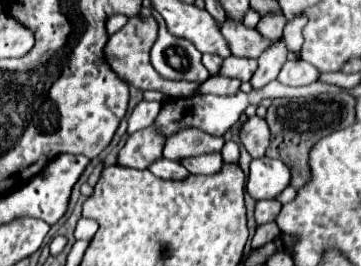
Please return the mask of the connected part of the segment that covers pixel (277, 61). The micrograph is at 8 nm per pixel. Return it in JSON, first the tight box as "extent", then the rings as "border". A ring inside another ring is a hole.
{"extent":[250,37,288,89],"border":[[[280,37],[258,57],[258,69],[256,69],[254,77],[250,79],[252,87],[260,89],[266,83],[274,81],[286,61],[288,61],[288,47],[286,47],[284,39]]]}

